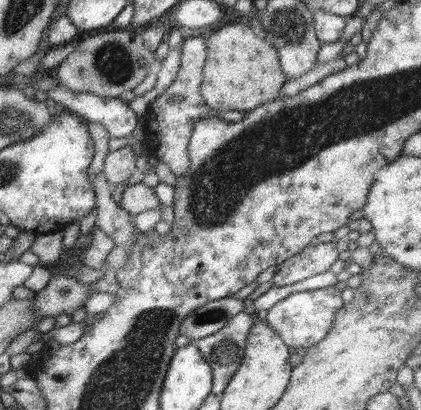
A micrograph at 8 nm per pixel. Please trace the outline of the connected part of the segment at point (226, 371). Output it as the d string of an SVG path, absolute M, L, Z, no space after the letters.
M239 311L219 331L194 341L212 371L211 394L223 393L229 378L244 360L245 339L253 323L253 313Z

